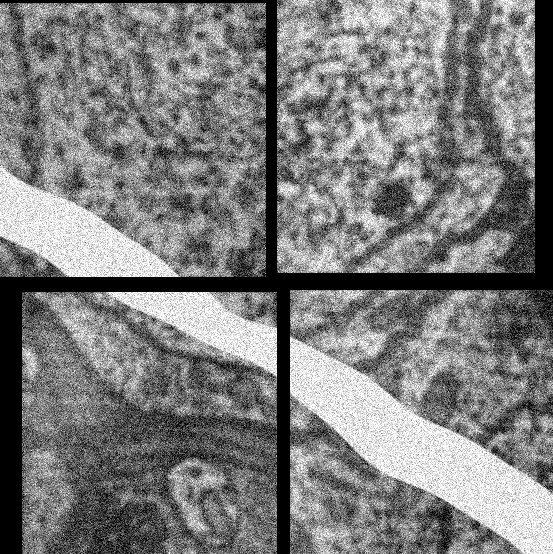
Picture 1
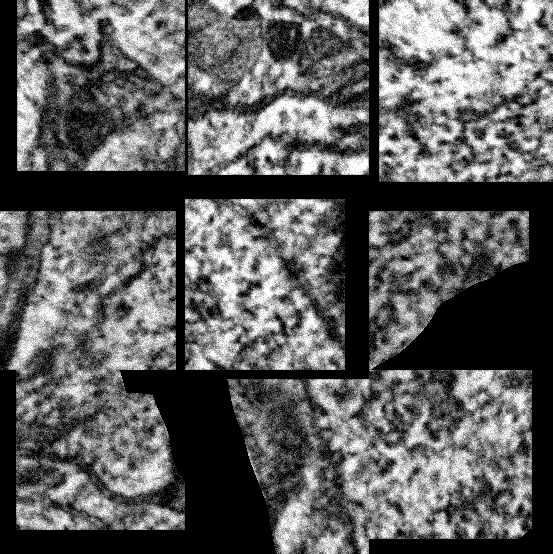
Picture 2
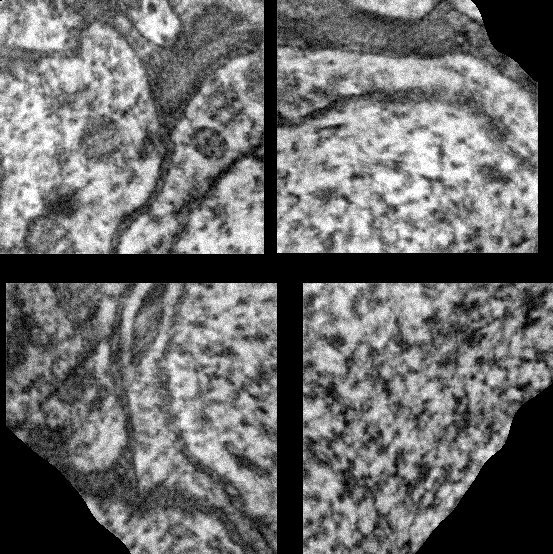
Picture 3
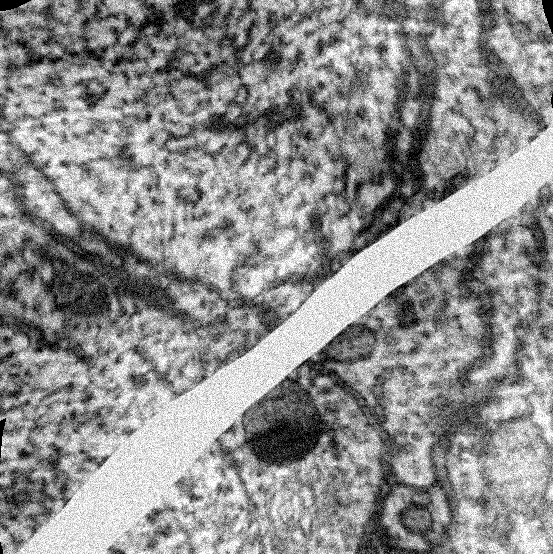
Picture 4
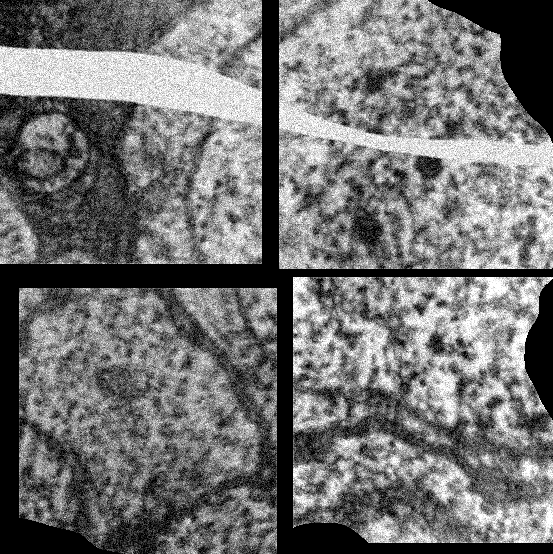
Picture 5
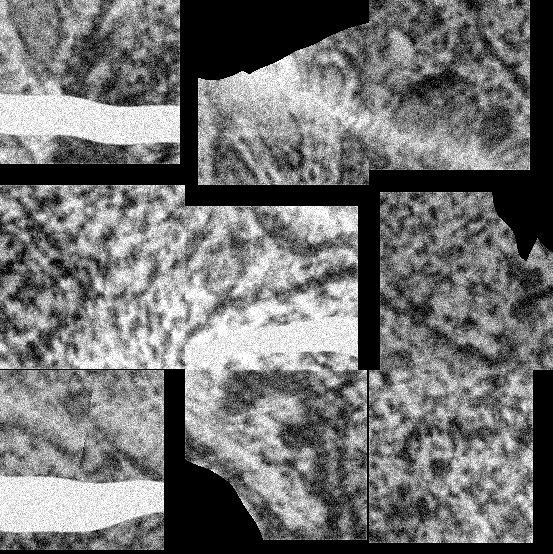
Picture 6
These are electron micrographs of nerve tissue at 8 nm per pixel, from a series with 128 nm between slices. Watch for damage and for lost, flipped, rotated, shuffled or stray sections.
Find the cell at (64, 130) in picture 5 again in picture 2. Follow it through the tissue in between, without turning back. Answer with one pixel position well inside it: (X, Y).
(74, 39)

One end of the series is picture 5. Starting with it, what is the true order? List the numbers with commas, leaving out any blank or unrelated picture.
5, 1, 3, 2, 6, 4

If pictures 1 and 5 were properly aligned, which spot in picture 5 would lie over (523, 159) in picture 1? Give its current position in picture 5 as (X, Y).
(336, 482)

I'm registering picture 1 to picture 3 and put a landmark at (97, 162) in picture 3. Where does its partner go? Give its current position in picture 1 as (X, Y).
(347, 474)

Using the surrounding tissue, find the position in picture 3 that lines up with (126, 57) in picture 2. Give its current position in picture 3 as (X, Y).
(147, 53)

